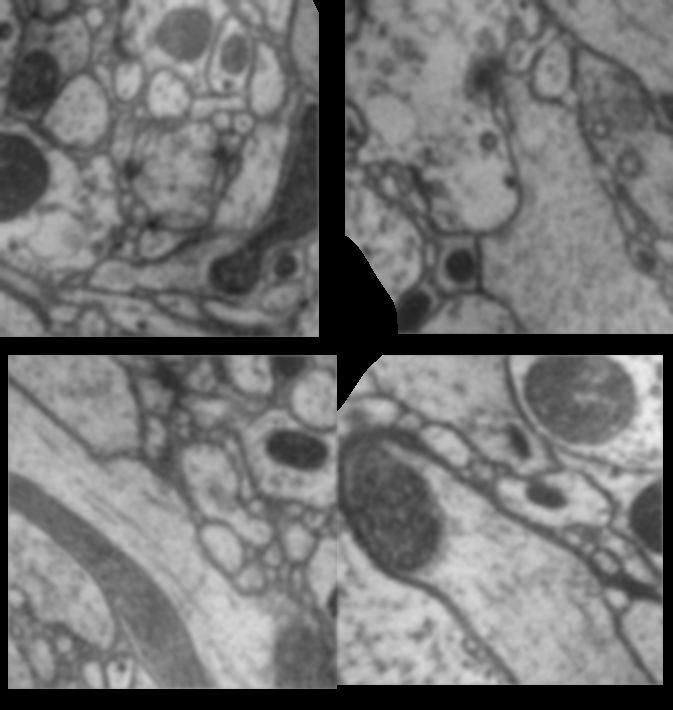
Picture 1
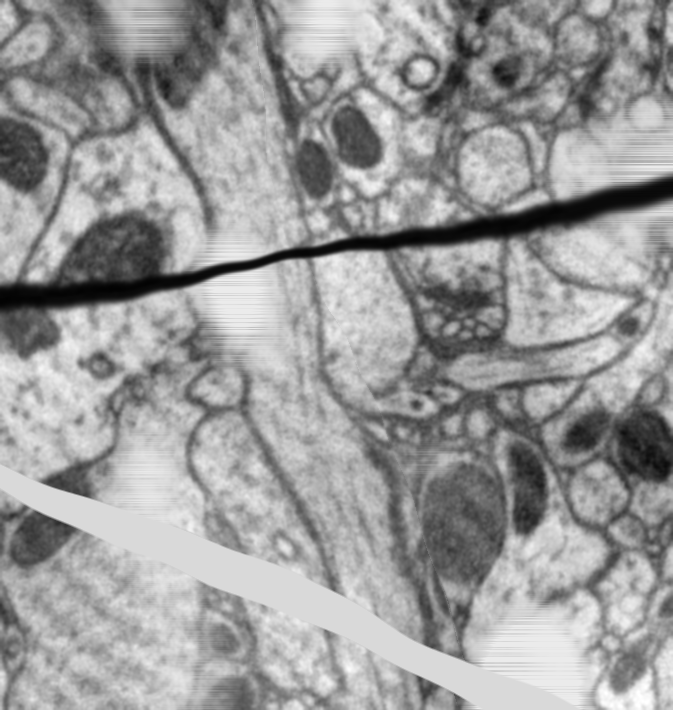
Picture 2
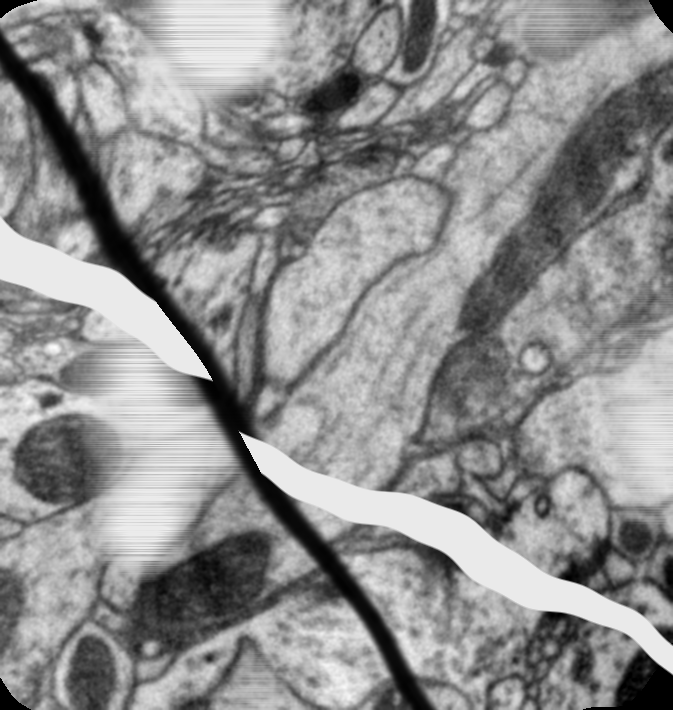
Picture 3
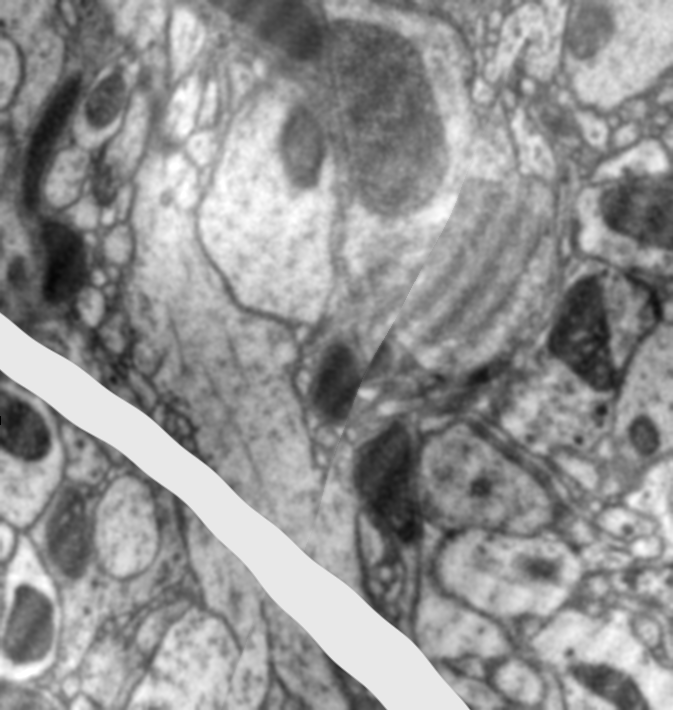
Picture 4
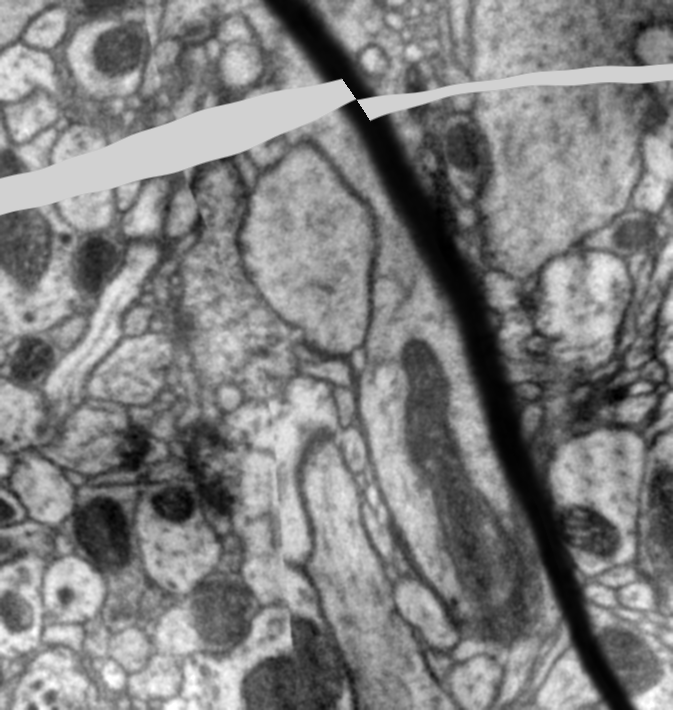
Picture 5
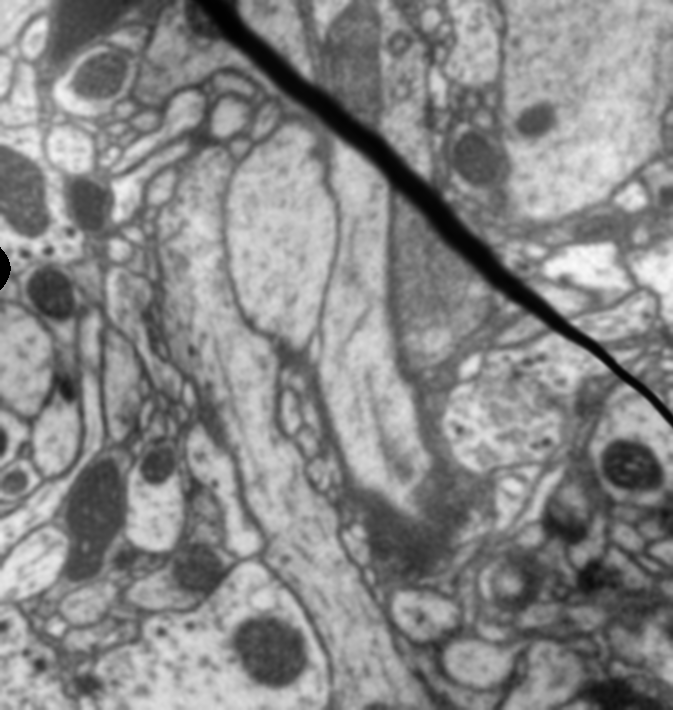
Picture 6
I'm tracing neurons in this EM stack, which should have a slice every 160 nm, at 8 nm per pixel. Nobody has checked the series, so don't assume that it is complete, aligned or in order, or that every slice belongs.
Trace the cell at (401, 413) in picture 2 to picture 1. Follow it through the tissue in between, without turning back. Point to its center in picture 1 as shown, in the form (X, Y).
(325, 469)

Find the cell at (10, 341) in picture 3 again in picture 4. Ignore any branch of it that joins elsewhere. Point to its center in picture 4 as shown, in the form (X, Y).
(104, 682)

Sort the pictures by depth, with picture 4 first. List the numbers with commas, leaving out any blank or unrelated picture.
4, 6, 5, 3, 1, 2

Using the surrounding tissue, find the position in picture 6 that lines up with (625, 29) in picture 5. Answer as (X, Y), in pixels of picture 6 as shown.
(626, 42)

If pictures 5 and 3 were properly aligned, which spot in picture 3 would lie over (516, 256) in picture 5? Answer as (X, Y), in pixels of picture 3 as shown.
(560, 445)

